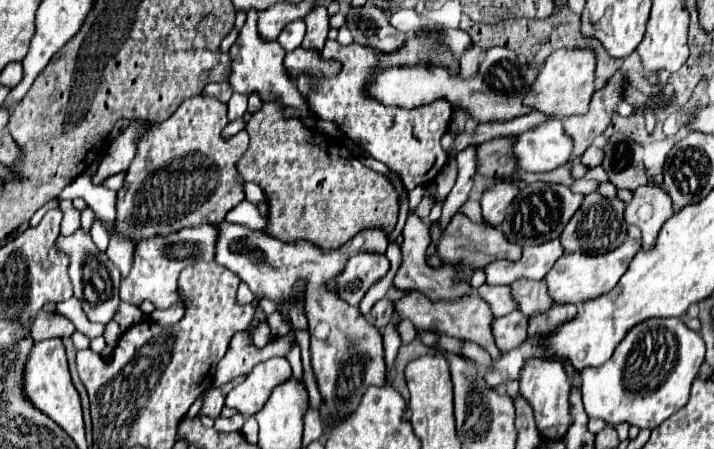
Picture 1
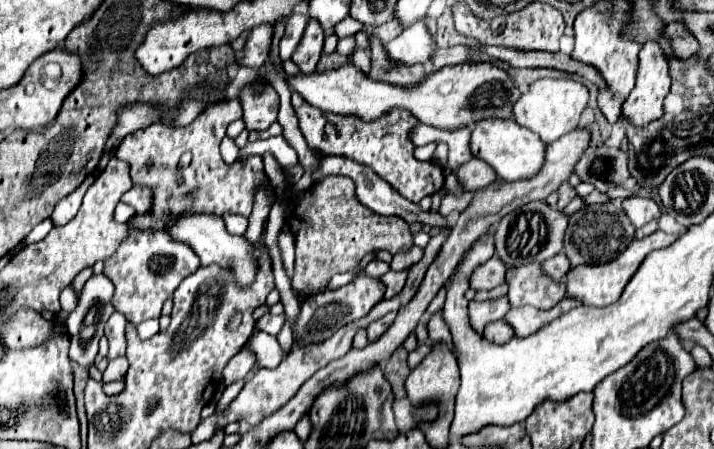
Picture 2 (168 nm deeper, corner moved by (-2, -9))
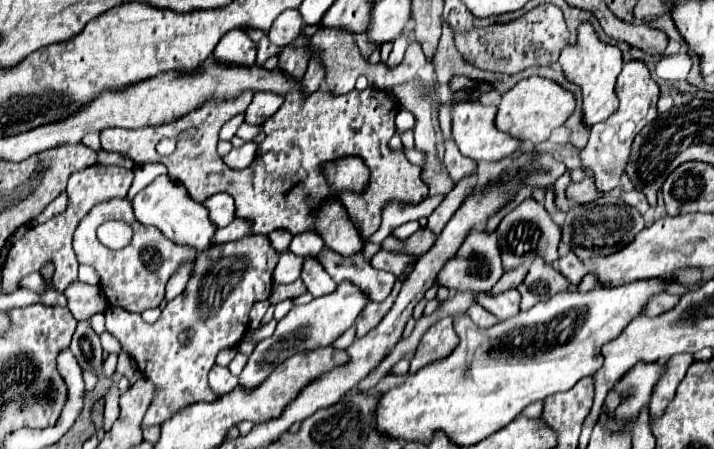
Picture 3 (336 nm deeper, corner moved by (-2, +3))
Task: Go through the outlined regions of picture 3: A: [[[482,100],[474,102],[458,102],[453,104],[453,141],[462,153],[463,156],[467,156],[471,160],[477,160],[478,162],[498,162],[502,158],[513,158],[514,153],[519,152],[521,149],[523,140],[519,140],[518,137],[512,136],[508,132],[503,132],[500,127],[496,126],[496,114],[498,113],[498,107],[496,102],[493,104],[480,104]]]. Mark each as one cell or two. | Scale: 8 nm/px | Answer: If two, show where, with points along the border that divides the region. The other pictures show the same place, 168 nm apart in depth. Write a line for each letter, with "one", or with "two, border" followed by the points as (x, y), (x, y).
A: one

